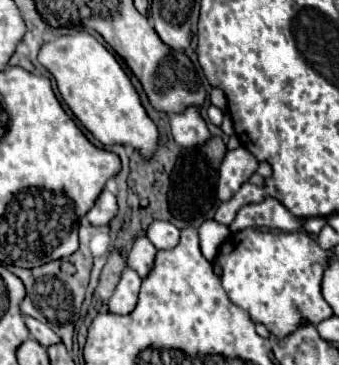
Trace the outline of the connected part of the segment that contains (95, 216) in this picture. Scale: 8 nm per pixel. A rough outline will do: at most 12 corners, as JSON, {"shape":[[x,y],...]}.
{"shape":[[103,189],[93,209],[85,215],[101,227],[117,215],[117,199]]}

